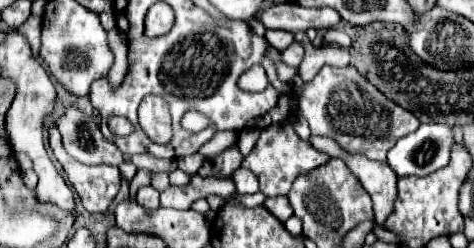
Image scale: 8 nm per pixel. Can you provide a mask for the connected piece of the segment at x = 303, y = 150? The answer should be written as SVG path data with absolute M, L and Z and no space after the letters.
M283 121L281 125L273 125L273 127L265 127L261 131L261 137L257 139L253 151L243 159L243 167L247 167L249 171L253 171L259 177L261 183L261 193L267 197L273 195L287 195L291 189L293 179L299 173L317 169L319 165L323 165L325 161L329 161L331 157L323 151L317 151L309 141L303 141L291 127L291 123Z

